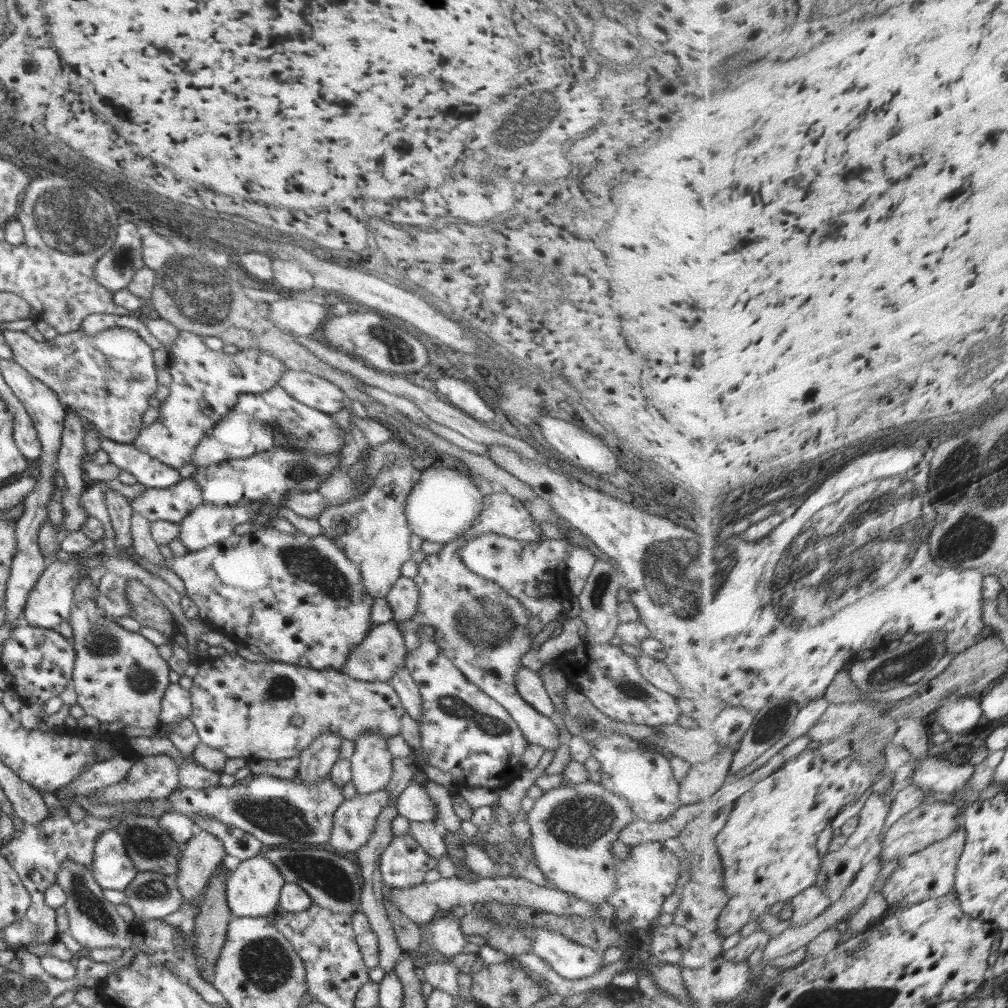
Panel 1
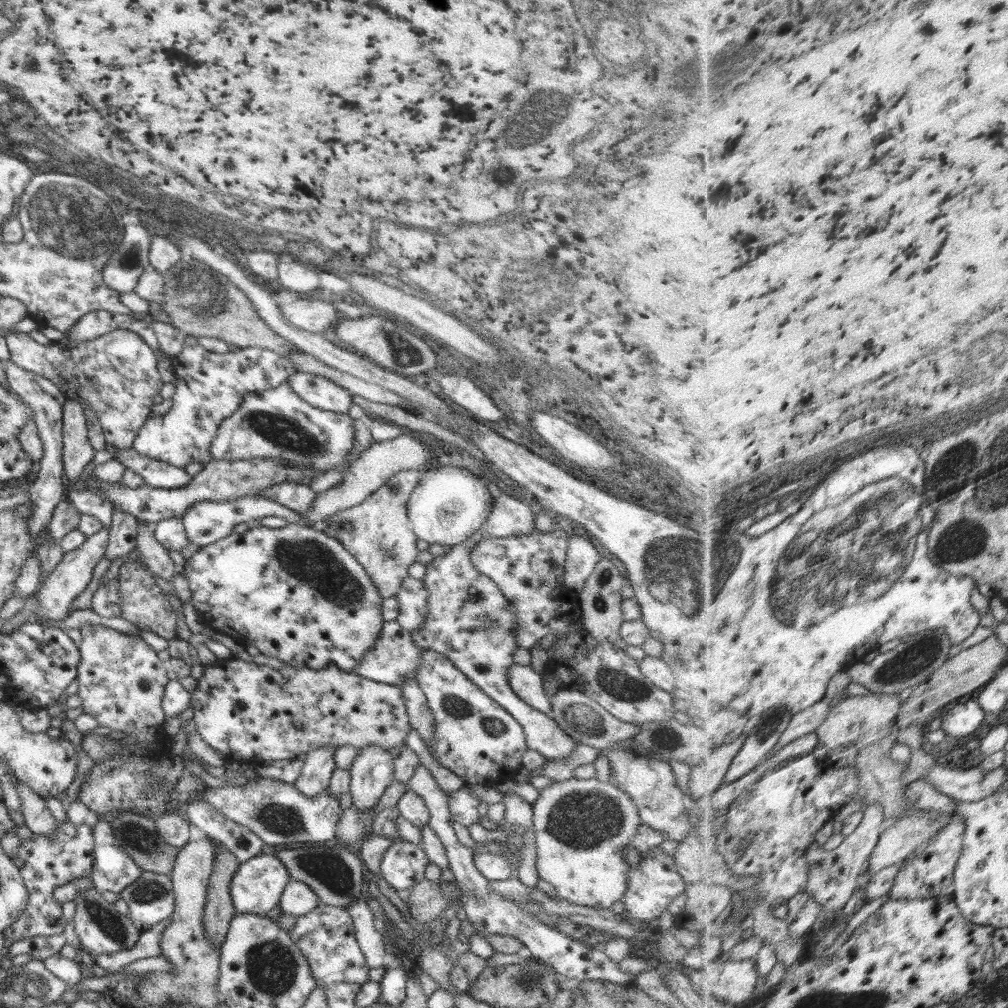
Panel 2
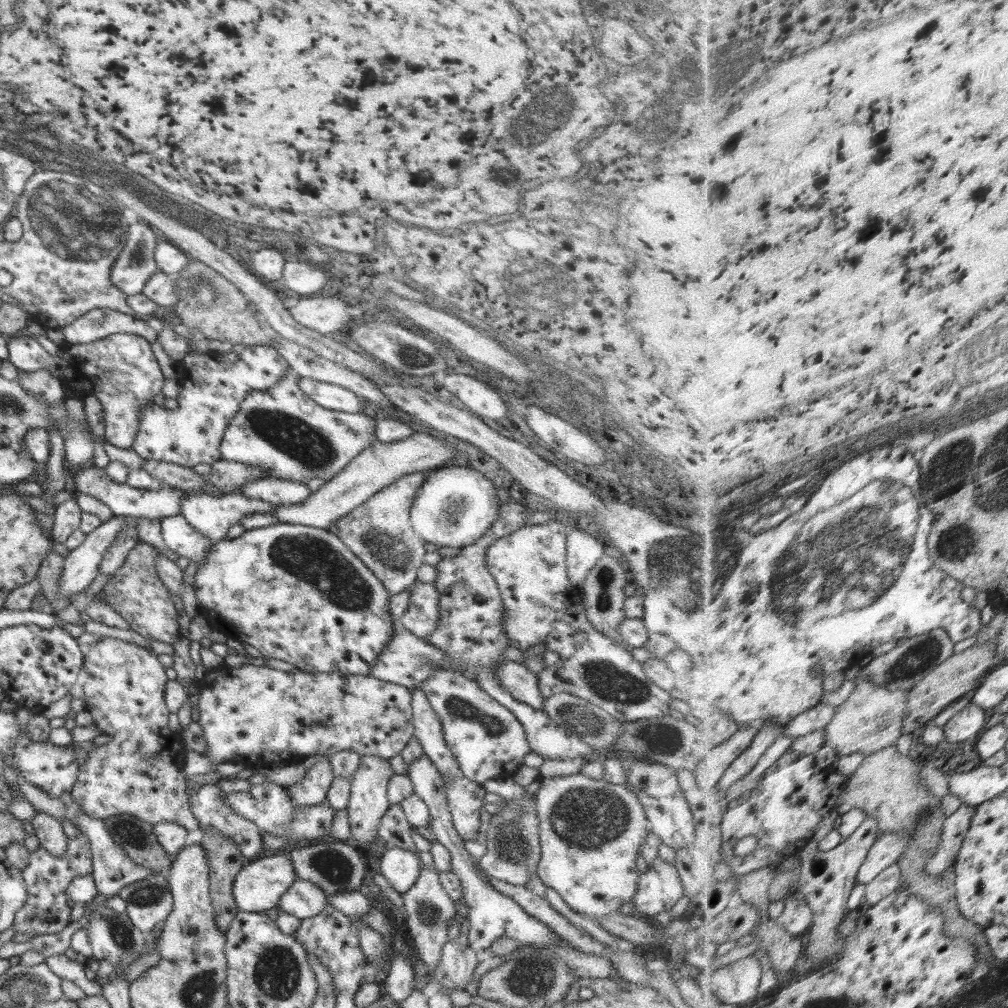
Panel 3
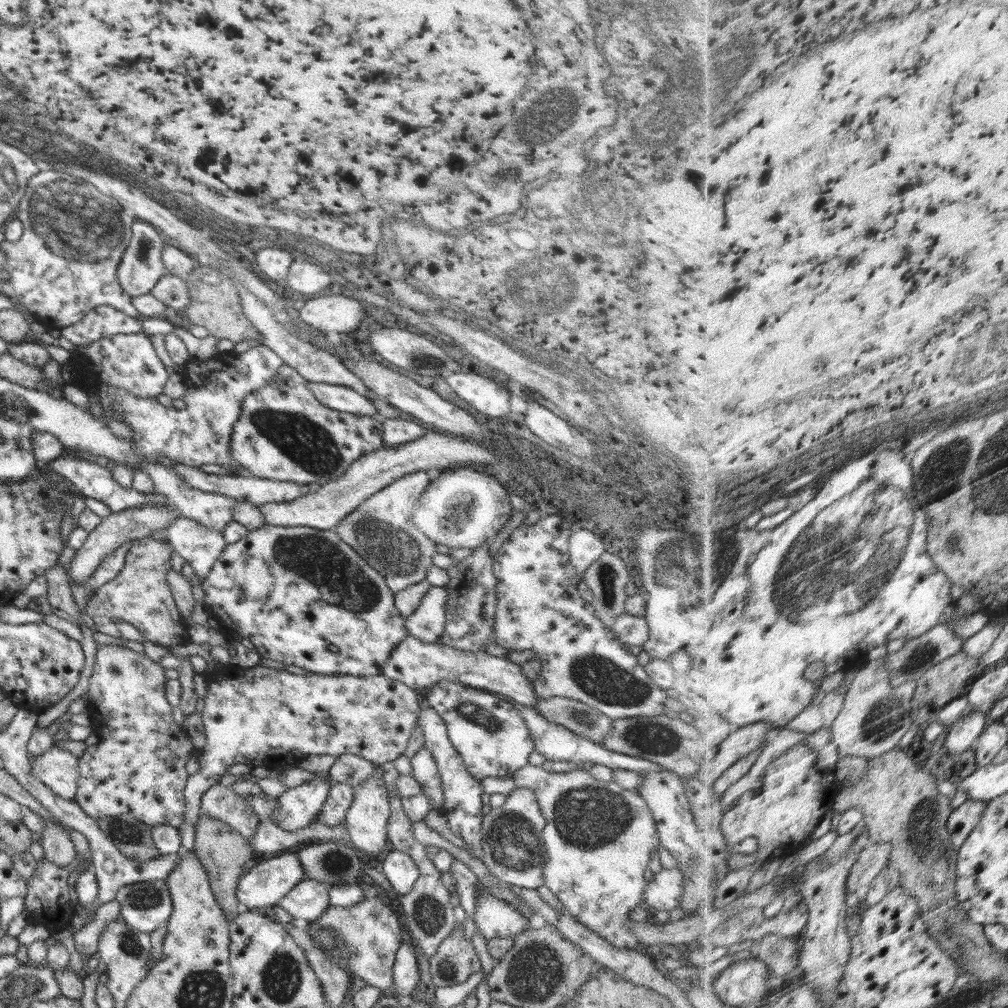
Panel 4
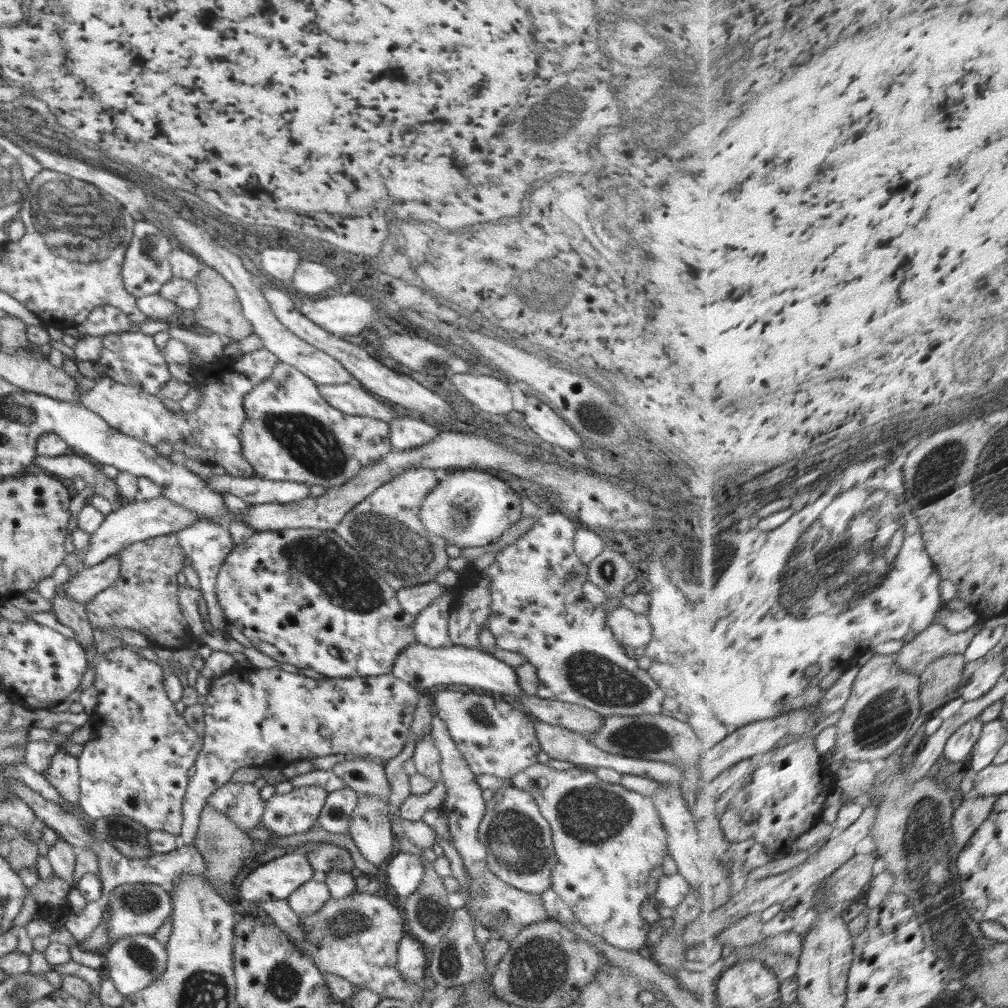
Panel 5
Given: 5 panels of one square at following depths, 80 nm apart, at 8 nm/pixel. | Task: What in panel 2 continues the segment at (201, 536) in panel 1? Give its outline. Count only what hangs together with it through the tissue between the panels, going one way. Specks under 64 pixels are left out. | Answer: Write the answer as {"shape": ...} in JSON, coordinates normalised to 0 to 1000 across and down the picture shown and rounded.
{"shape":[[[260,491],[254,492],[239,492],[238,494],[231,494],[230,496],[212,498],[203,496],[200,498],[193,498],[190,502],[188,502],[180,514],[183,521],[183,528],[187,532],[187,537],[189,538],[189,542],[192,544],[198,544],[211,538],[218,537],[220,534],[224,534],[231,529],[232,522],[234,520],[240,520],[244,518],[248,521],[258,521],[259,516],[262,513],[275,512],[281,514],[288,520],[295,520],[296,522],[311,523],[301,511],[284,504],[279,500],[276,500],[272,496],[268,496]]]}

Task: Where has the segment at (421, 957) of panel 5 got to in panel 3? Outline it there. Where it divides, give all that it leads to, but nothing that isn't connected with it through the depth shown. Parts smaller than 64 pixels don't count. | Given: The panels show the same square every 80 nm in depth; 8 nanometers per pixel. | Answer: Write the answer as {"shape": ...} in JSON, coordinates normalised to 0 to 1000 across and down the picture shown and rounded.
{"shape":[[[393,946],[386,955],[386,963],[380,974],[381,982],[392,995],[397,996],[408,987],[411,980],[411,964],[403,947]]]}

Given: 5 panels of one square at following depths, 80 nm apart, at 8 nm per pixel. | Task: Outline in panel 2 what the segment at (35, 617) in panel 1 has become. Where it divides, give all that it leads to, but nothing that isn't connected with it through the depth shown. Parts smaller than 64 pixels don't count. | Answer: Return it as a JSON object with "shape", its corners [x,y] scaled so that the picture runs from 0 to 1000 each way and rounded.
{"shape":[[[101,524],[91,532],[86,533],[81,542],[63,550],[59,561],[42,575],[41,584],[38,588],[40,602],[36,604],[34,610],[36,613],[40,612],[47,616],[61,616],[69,609],[71,597],[89,579],[93,563],[101,556],[107,539],[108,525]]]}

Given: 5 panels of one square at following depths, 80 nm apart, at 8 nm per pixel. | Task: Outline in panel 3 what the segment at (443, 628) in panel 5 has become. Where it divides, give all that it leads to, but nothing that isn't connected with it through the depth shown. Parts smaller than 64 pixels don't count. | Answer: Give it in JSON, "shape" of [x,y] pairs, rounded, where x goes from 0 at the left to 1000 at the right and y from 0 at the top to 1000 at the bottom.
{"shape":[[[413,576],[408,583],[407,601],[397,615],[411,631],[425,633],[433,625],[437,609],[436,587],[429,578]]]}

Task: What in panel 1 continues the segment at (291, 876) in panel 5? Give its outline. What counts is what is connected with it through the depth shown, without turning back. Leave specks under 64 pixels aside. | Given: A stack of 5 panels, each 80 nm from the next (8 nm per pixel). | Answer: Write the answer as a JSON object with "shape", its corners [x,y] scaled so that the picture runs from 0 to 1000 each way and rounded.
{"shape":[[[257,848],[238,855],[234,863],[223,872],[223,886],[232,910],[264,910],[277,903],[277,889],[283,876],[281,867],[268,852]]]}

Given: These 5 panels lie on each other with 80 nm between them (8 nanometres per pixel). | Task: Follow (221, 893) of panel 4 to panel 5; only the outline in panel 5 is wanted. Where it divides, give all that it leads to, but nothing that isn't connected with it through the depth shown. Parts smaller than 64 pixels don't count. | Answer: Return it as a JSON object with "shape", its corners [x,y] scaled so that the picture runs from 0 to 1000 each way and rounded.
{"shape":[[[204,799],[198,807],[196,824],[192,839],[200,847],[204,856],[202,869],[210,875],[210,881],[220,888],[228,897],[237,893],[236,883],[232,881],[231,873],[239,861],[246,856],[253,836],[243,825],[240,825],[224,809]]]}

